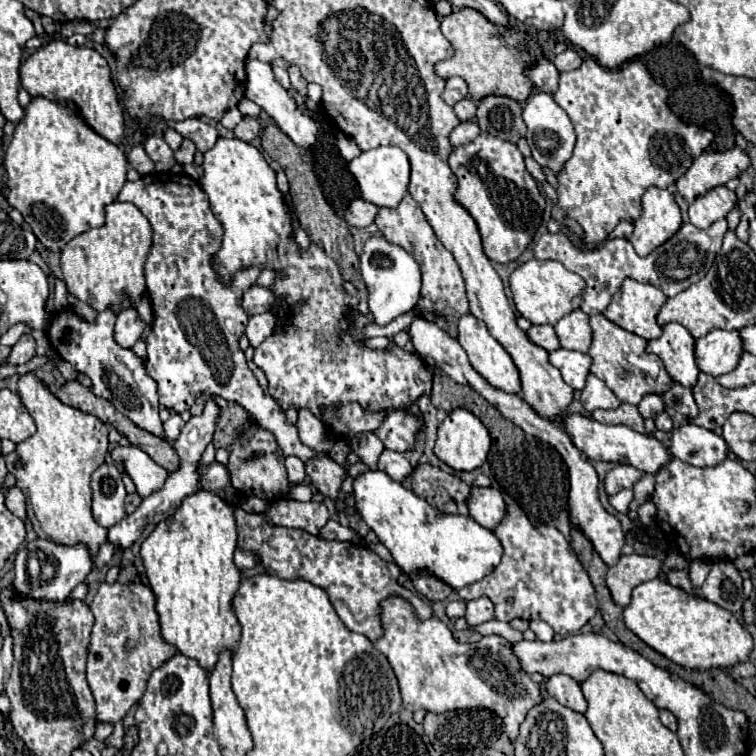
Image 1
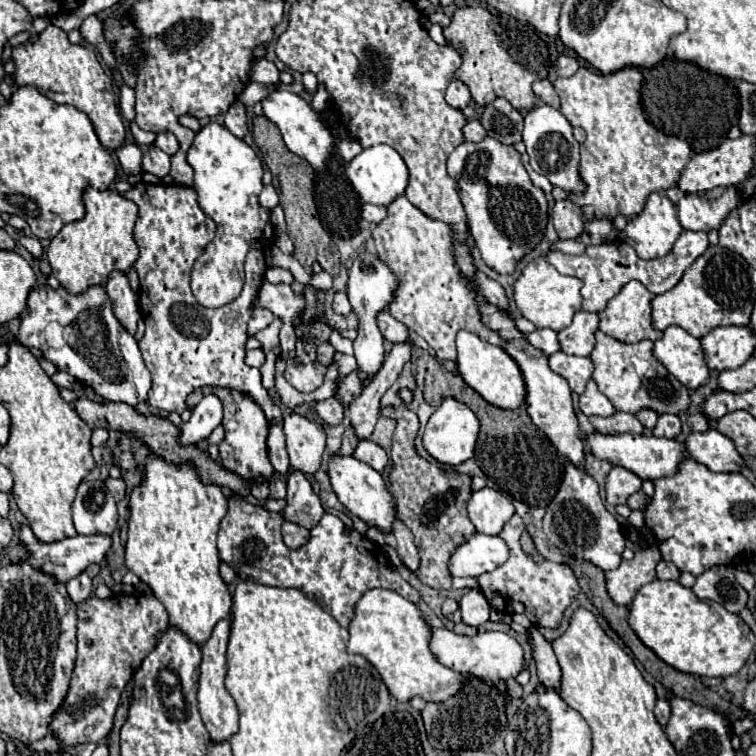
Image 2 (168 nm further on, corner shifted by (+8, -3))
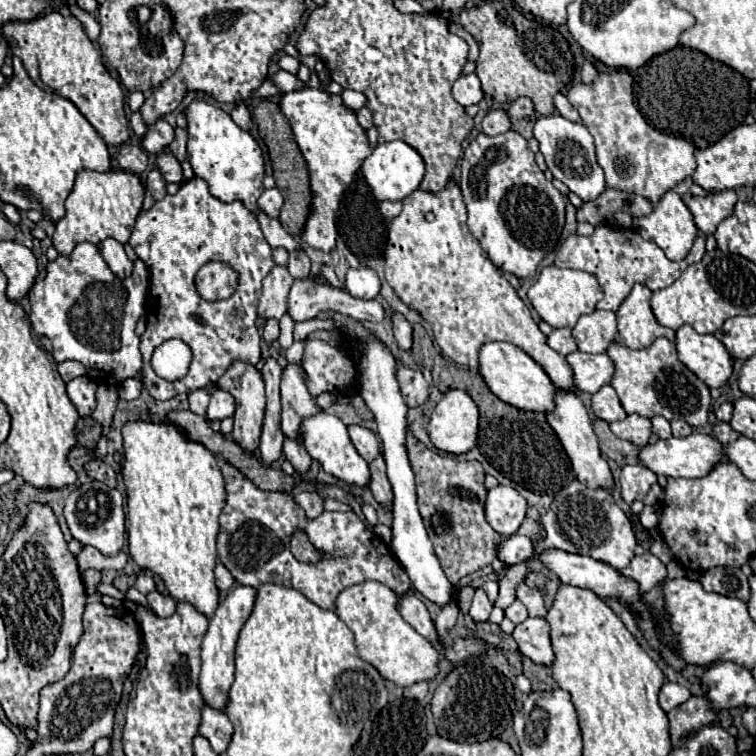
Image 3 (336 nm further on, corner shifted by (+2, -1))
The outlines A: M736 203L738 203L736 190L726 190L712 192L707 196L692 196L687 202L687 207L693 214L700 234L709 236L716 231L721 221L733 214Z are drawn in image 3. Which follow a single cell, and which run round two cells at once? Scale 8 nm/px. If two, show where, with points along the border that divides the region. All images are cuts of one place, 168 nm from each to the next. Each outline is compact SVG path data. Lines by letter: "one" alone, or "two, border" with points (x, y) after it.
A: one

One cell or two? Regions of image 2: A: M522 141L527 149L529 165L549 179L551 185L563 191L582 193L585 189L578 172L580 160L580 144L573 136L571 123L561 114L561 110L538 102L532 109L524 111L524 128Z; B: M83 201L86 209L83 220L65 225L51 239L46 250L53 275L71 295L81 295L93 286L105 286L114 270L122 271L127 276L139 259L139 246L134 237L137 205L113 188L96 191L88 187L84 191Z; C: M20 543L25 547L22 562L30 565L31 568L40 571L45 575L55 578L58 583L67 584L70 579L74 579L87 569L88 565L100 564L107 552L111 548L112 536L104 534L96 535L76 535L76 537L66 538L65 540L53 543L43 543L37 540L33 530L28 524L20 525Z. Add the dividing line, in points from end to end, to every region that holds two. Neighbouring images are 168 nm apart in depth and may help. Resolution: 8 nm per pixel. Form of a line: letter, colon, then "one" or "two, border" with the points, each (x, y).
A: one
B: one
C: one

